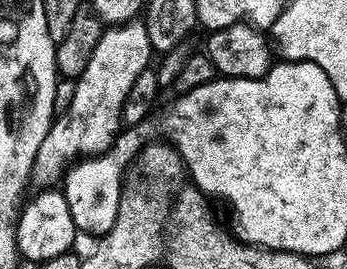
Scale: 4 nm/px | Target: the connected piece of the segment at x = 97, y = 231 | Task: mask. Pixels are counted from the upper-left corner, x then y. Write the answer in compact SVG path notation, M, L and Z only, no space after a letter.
M121 136L103 155L77 160L65 172L62 178L62 192L70 207L70 219L74 219L74 227L81 234L89 233L92 239L99 239L107 235L110 227L114 227L122 192L120 180L124 177L124 168L131 157L133 160L132 141Z

